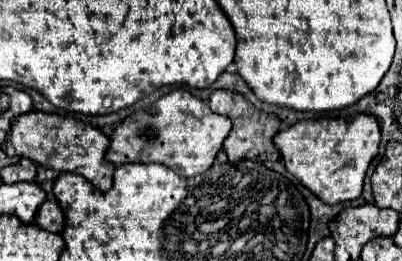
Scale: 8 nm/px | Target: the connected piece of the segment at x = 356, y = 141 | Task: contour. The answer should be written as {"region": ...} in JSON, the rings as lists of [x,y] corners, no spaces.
{"region":[[[372,114],[300,120],[286,130],[280,130],[274,138],[274,144],[280,150],[284,166],[290,174],[294,174],[320,200],[336,204],[356,200],[362,194],[366,170],[378,154],[380,124]]]}

